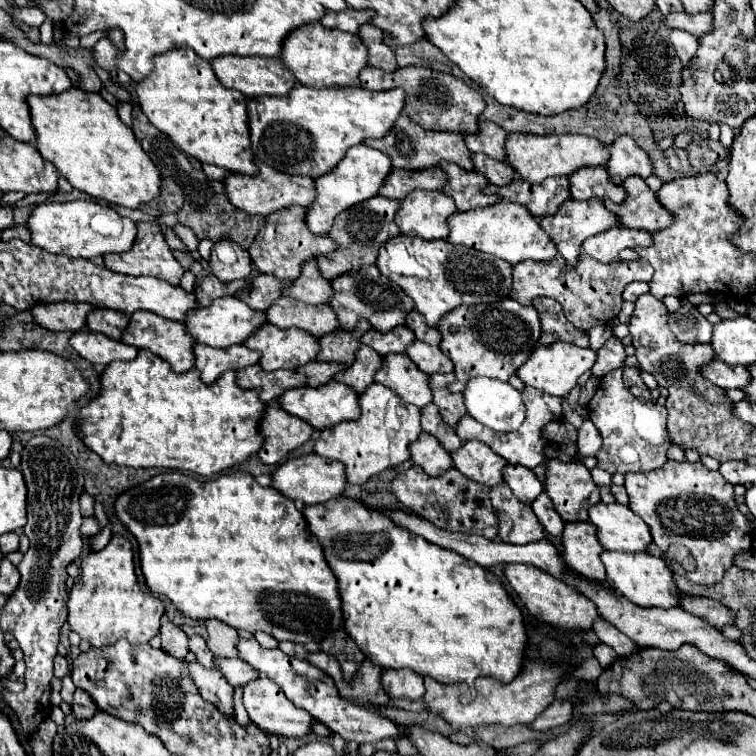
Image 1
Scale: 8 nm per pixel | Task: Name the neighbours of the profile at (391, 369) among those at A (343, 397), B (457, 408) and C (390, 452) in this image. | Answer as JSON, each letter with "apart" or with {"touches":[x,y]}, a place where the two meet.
{"A":"apart","B":{"touches":[430,389]},"C":{"touches":[397,394]}}

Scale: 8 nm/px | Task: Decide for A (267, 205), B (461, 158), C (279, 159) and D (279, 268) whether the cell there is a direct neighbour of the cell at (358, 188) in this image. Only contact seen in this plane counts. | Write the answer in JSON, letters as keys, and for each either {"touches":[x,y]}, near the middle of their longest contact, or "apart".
{"A":{"touches":[314,192]},"B":{"touches":[381,151]},"C":{"touches":[338,161]},"D":{"touches":[309,228]}}

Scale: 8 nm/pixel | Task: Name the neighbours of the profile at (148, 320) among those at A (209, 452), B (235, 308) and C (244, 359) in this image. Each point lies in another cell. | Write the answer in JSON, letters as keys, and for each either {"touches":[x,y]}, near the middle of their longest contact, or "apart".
{"A":{"touches":[165,361]},"B":{"touches":[188,332]},"C":{"touches":[193,354]}}

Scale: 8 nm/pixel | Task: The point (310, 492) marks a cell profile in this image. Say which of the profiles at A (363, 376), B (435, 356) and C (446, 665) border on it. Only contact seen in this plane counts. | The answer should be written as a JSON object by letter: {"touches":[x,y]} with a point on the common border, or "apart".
{"A":"apart","B":"apart","C":{"touches":[321,502]}}

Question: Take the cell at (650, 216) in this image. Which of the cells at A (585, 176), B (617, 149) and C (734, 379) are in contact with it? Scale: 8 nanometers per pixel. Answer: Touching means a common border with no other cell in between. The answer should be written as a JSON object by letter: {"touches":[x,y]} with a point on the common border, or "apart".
{"A":{"touches":[613,200]},"B":{"touches":[633,175]},"C":"apart"}

